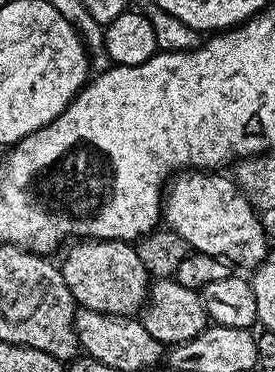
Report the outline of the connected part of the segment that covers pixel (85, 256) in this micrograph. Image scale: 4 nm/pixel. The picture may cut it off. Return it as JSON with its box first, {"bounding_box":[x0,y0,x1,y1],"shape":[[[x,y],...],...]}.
{"bounding_box":[59,239,151,317],"shape":[[[81,239],[68,248],[64,250],[65,262],[60,262],[59,268],[74,301],[81,309],[120,317],[140,314],[149,295],[151,278],[143,263],[139,263],[136,248],[130,242]]]}

